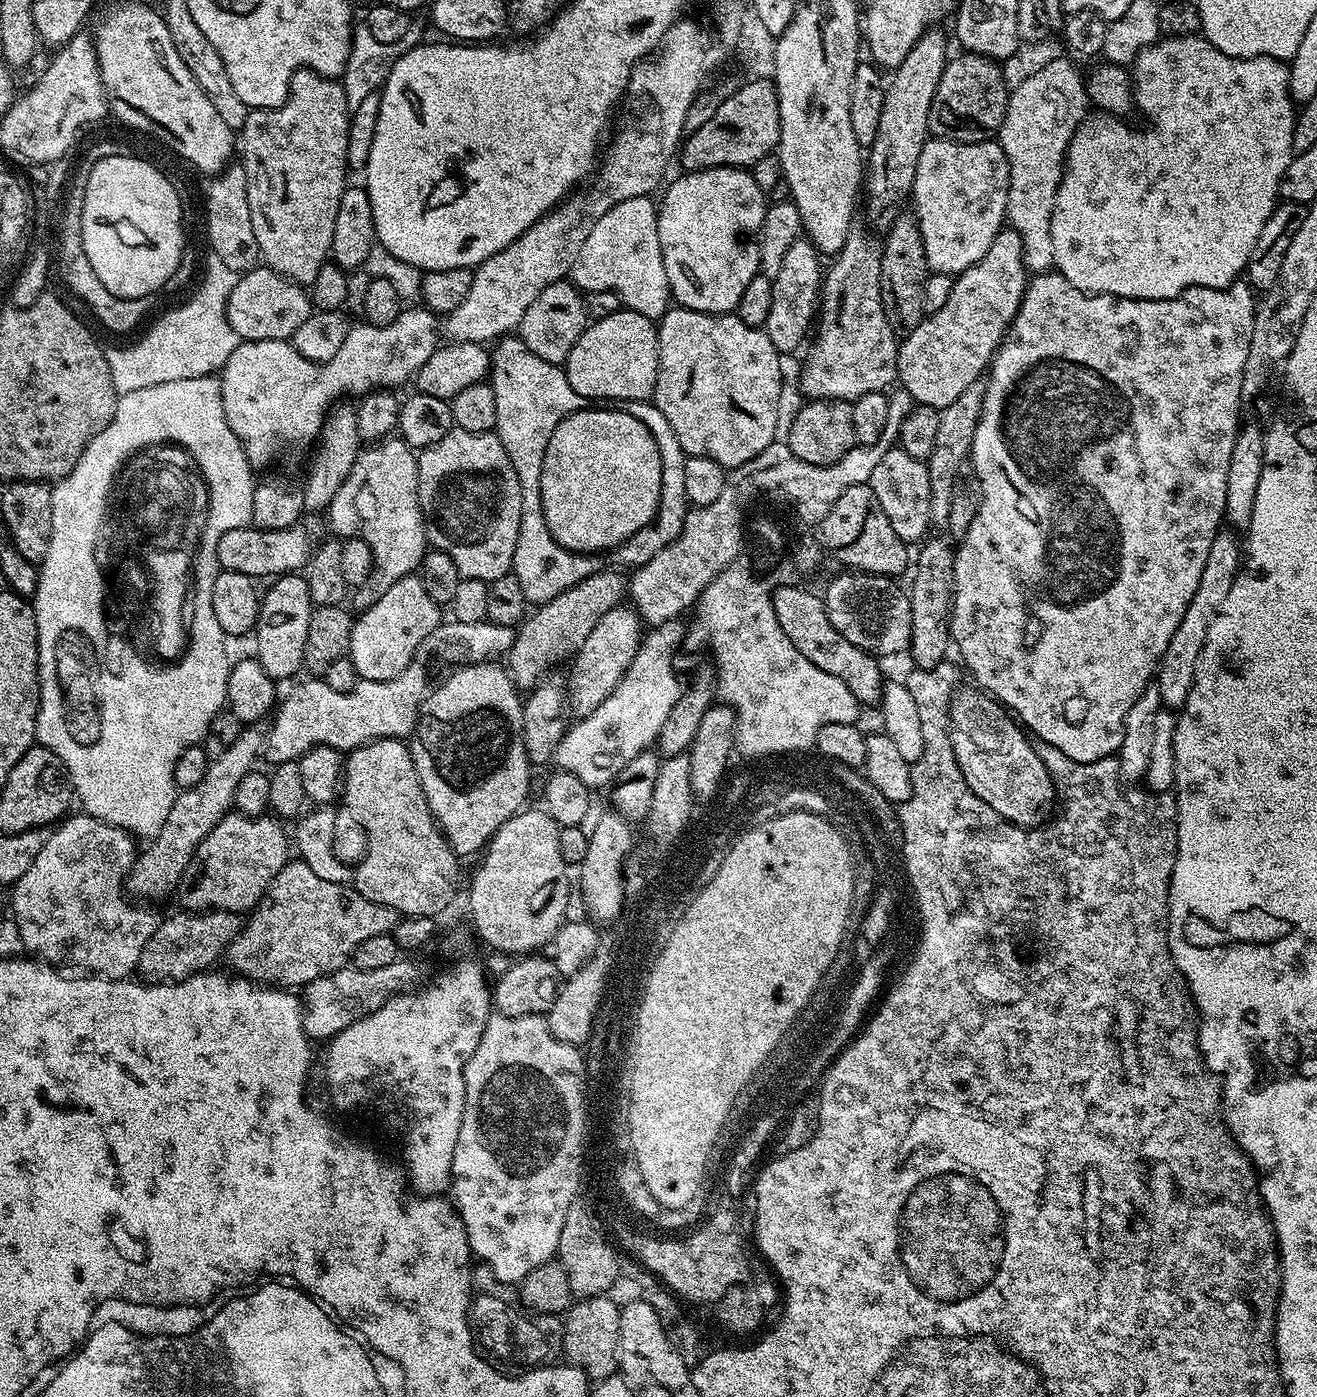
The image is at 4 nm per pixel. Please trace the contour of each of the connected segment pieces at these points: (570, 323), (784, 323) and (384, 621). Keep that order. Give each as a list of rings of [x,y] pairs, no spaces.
[[[567,279],[554,282],[530,302],[526,314],[522,314],[522,322],[518,329],[521,342],[538,358],[551,364],[563,365],[568,359],[570,350],[574,350],[574,342],[587,330],[590,323],[588,307],[584,305],[585,293]]]
[[[801,238],[794,242],[794,246],[790,246],[790,251],[786,254],[785,261],[782,262],[782,270],[778,270],[778,274],[772,277],[774,295],[770,302],[770,314],[766,317],[763,329],[770,338],[770,342],[774,342],[774,346],[781,354],[796,352],[800,347],[802,347],[801,349],[805,347],[804,338],[807,334],[809,337],[818,310],[818,301],[822,295],[822,264],[820,268],[820,260],[822,261],[822,254],[813,246],[811,240]]]
[[[413,574],[394,582],[374,606],[367,608],[353,619],[348,659],[354,662],[354,670],[361,680],[389,680],[414,658],[418,646],[436,627],[442,623],[441,605],[426,594],[426,586],[422,586],[419,575]]]

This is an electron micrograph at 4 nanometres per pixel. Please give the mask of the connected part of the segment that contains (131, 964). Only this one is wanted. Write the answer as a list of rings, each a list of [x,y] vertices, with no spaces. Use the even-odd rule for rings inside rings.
[[[79,815],[61,819],[48,832],[48,841],[46,846],[42,846],[38,858],[34,858],[26,874],[11,885],[10,916],[16,921],[25,949],[41,961],[53,966],[69,964],[72,970],[107,976],[110,980],[123,980],[139,969],[142,950],[146,942],[150,942],[154,930],[158,930],[162,916],[152,909],[155,907],[133,902],[126,895],[128,872],[138,855],[137,841],[132,833],[93,816]]]

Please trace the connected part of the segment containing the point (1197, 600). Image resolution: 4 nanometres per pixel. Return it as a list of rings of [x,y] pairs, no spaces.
[[[1227,530],[1217,532],[1214,542],[1210,542],[1206,566],[1202,566],[1202,578],[1198,578],[1198,590],[1194,590],[1194,598],[1190,598],[1190,606],[1186,606],[1186,614],[1182,622],[1178,622],[1178,630],[1174,630],[1170,646],[1166,646],[1166,654],[1162,654],[1160,667],[1156,669],[1154,682],[1160,691],[1160,703],[1165,709],[1183,708],[1194,682],[1194,666],[1198,666],[1198,654],[1202,654],[1202,646],[1206,646],[1206,634],[1219,614],[1226,594],[1230,594],[1230,586],[1234,586],[1236,574],[1241,567],[1241,537],[1239,540],[1234,533]]]

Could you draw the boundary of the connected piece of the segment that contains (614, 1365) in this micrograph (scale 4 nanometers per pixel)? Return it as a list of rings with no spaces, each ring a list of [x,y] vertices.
[[[611,1295],[589,1296],[580,1298],[568,1309],[562,1320],[562,1352],[567,1363],[575,1364],[585,1372],[593,1381],[605,1380],[608,1376],[617,1375],[618,1372],[618,1340],[620,1334],[620,1310],[621,1305],[612,1301]]]

